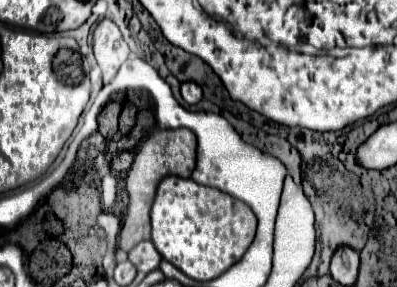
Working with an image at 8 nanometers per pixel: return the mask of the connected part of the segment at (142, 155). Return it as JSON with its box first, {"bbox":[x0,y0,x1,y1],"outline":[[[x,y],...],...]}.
{"bbox":[118,128,196,252],"outline":[[[186,128],[158,130],[142,142],[140,150],[134,156],[134,164],[126,176],[126,190],[130,196],[130,204],[128,204],[128,212],[124,216],[122,232],[118,238],[118,248],[128,252],[138,242],[150,240],[150,208],[152,208],[154,194],[156,194],[160,180],[170,174],[186,178],[192,174],[194,166],[196,166],[196,136],[194,136],[194,132],[190,132]]]}

